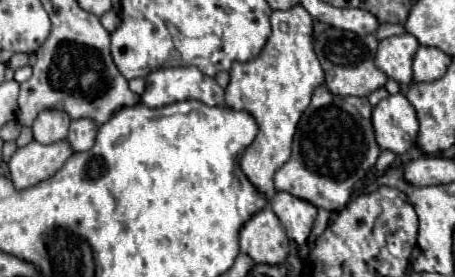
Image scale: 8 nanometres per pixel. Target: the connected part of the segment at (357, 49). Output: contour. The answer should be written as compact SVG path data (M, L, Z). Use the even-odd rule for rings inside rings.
M329 27L315 37L315 53L321 61L325 71L325 85L333 95L355 95L367 97L369 93L381 89L387 83L387 75L375 67L375 53L377 53L379 39L377 35L355 35L351 31L341 31Z

